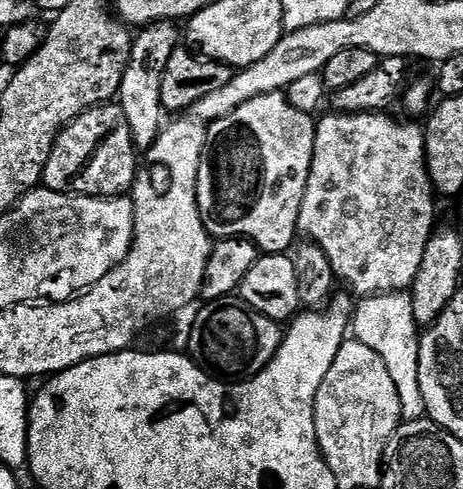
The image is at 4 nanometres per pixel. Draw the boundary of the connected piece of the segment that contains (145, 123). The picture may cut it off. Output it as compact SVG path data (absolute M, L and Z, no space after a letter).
M169 20L156 21L147 25L142 33L133 38L130 46L130 62L124 71L124 79L118 88L117 104L124 111L124 119L128 119L128 131L134 140L135 150L145 151L153 147L154 140L164 128L164 110L160 99L160 83L164 83L164 67L168 67L168 59L172 59L172 51L180 47L180 29Z

